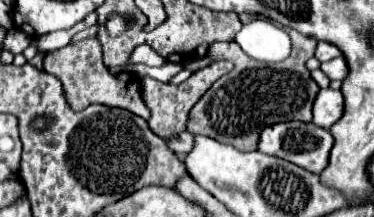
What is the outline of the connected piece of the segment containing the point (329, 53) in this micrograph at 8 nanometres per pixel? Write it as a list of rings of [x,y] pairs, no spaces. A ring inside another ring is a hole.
[[[320,41],[318,43],[318,47],[316,47],[316,59],[320,61],[320,63],[324,63],[324,61],[330,61],[330,59],[334,59],[334,57],[338,57],[340,55],[340,49],[336,49],[336,45],[332,45],[332,43],[328,43],[328,41]]]

